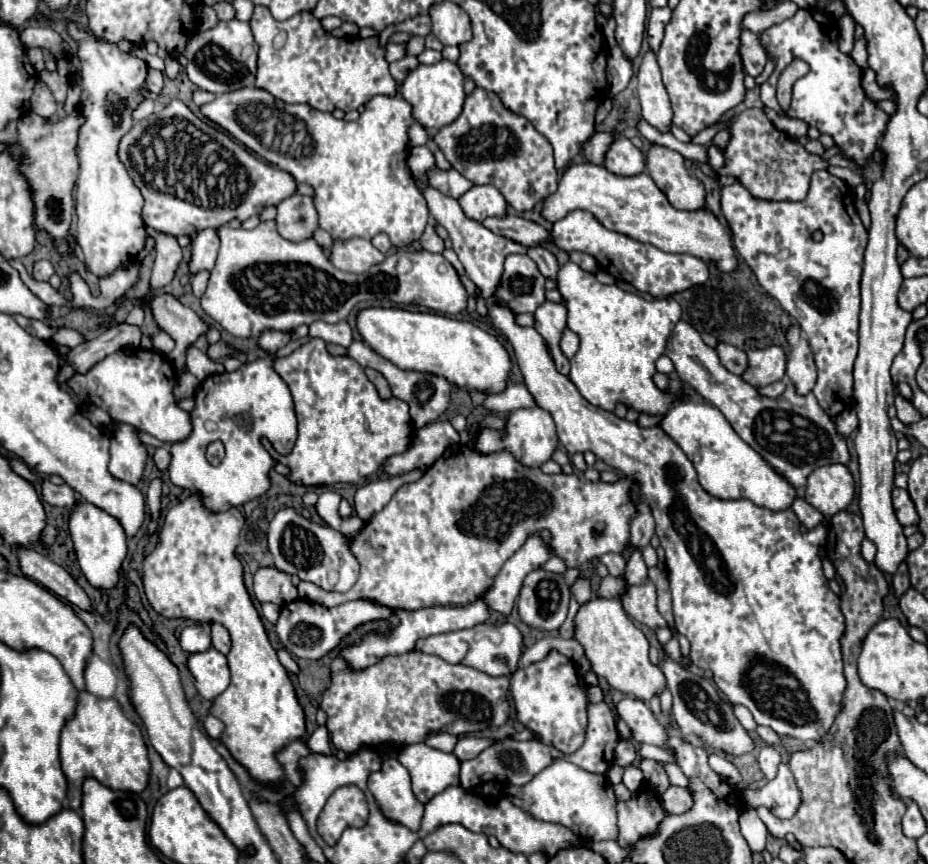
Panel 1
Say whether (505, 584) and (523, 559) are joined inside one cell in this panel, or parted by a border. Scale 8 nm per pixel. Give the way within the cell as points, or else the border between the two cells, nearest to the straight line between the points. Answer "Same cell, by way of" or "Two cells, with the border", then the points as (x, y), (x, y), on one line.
Same cell, by way of (514, 572)

